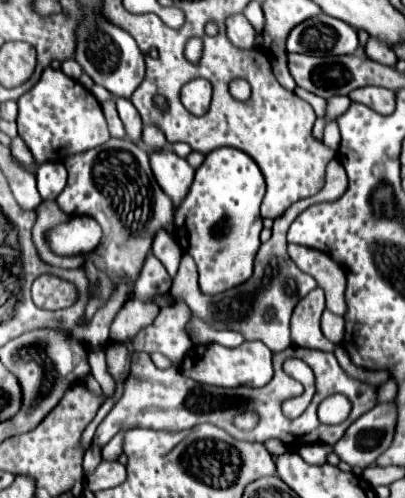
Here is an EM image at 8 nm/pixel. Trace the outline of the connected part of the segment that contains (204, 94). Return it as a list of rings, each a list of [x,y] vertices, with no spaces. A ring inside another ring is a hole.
[[[197,78],[182,87],[181,102],[192,114],[202,116],[209,108],[212,91],[212,86],[207,80]]]

